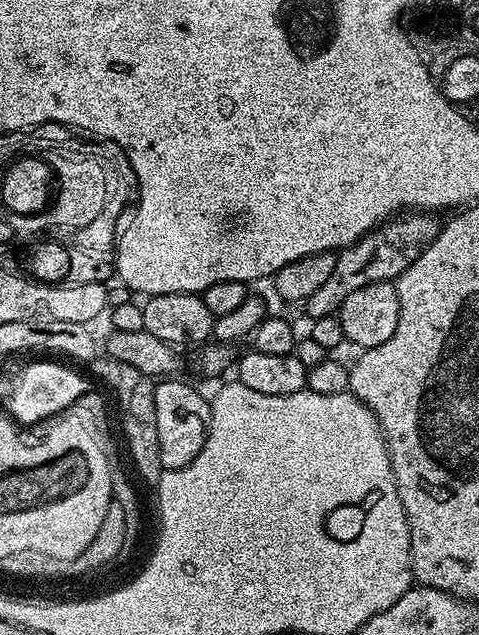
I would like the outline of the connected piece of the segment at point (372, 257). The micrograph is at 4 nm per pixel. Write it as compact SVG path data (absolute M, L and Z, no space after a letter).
M416 211L411 215L389 220L366 236L358 238L354 244L339 250L335 254L336 262L334 271L330 271L330 279L326 279L326 283L322 283L322 287L303 302L302 309L305 309L312 319L330 317L339 310L346 295L358 291L358 287L366 287L372 281L395 282L396 278L402 275L402 271L406 271L406 267L410 267L410 263L414 263L414 259L422 255L424 248L431 245L439 233L441 222L432 217L435 216Z

